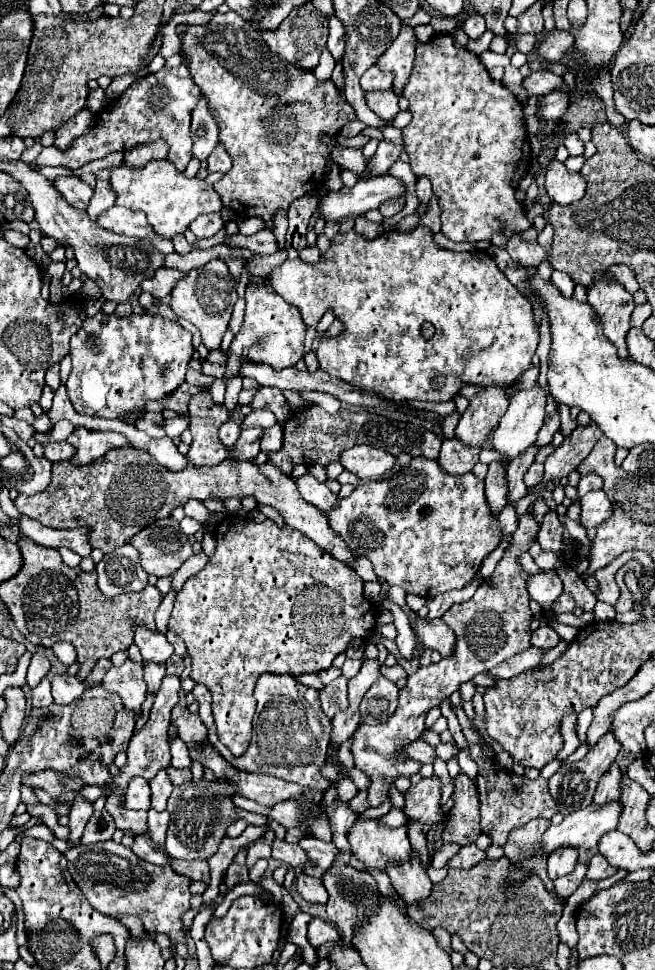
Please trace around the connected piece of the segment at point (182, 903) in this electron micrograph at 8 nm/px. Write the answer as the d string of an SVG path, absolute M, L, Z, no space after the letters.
M112 840L90 846L76 846L64 852L64 856L68 858L70 876L98 912L114 918L134 914L142 918L150 934L166 934L172 946L186 944L182 914L190 910L190 878L176 874L170 866L154 866L150 862L142 862L128 846L116 844Z

